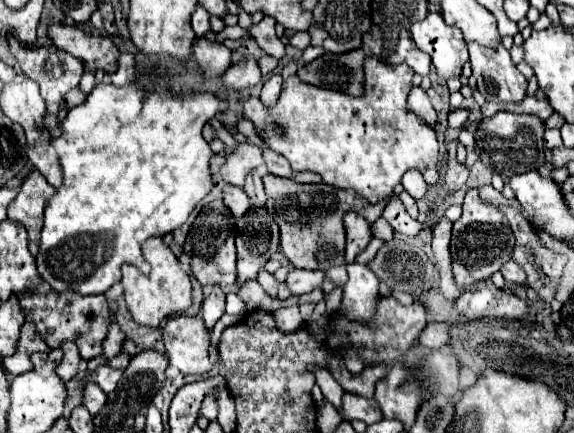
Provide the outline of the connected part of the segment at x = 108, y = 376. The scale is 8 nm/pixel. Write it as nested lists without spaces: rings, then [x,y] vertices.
[[[100,366],[100,368],[96,370],[94,382],[96,382],[106,394],[110,394],[110,392],[116,388],[120,376],[122,376],[122,370],[116,370],[116,368],[110,368],[110,366]]]

